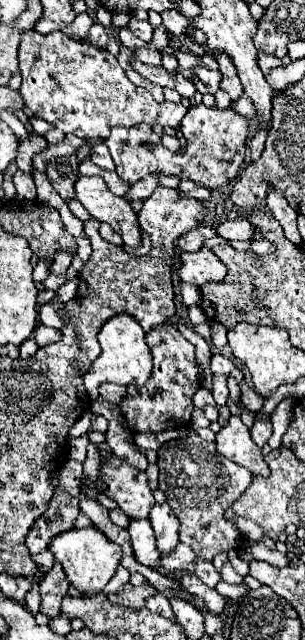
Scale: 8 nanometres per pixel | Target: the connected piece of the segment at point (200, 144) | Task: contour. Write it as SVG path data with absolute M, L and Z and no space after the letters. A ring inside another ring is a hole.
M192 105L184 117L184 137L186 151L173 153L163 146L162 140L151 125L142 123L134 127L112 127L106 145L116 163L116 173L126 183L136 183L146 175L174 175L182 181L194 181L210 191L220 189L230 183L244 161L248 119L240 117L232 109L210 109L206 105Z

